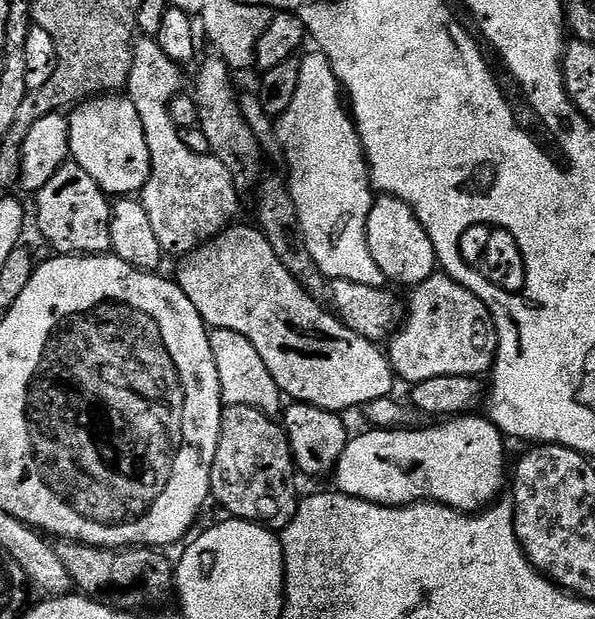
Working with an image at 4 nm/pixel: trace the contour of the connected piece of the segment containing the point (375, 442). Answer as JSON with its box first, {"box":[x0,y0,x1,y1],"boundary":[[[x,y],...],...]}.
{"box":[331,414,507,514],"boundary":[[[479,414],[446,419],[430,426],[433,427],[419,430],[371,428],[359,436],[354,435],[334,466],[331,475],[334,489],[340,494],[379,503],[381,506],[411,506],[417,502],[435,502],[464,514],[474,514],[492,505],[504,482],[505,485],[507,482],[506,443],[498,427],[488,417],[479,417]]]}

